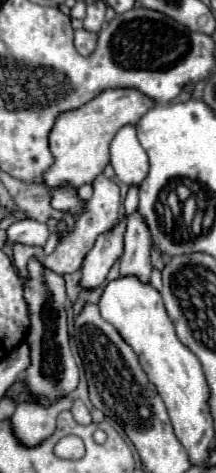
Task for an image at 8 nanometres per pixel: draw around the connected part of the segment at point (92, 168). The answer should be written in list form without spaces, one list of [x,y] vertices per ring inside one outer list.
[[[105,89],[83,107],[61,113],[49,135],[55,163],[45,173],[45,185],[59,187],[69,183],[73,187],[81,187],[83,183],[91,183],[109,165],[109,141],[113,141],[117,129],[121,129],[121,125],[135,127],[141,113],[147,113],[153,105],[155,101],[149,101],[149,97],[145,97],[145,93],[137,93],[137,89]]]

